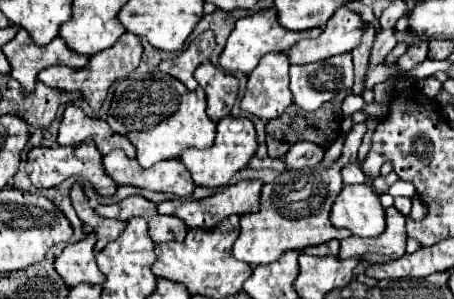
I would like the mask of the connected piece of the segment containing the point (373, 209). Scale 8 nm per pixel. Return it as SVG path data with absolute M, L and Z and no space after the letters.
M345 185L331 209L331 223L359 237L377 237L385 231L385 209L369 185Z

